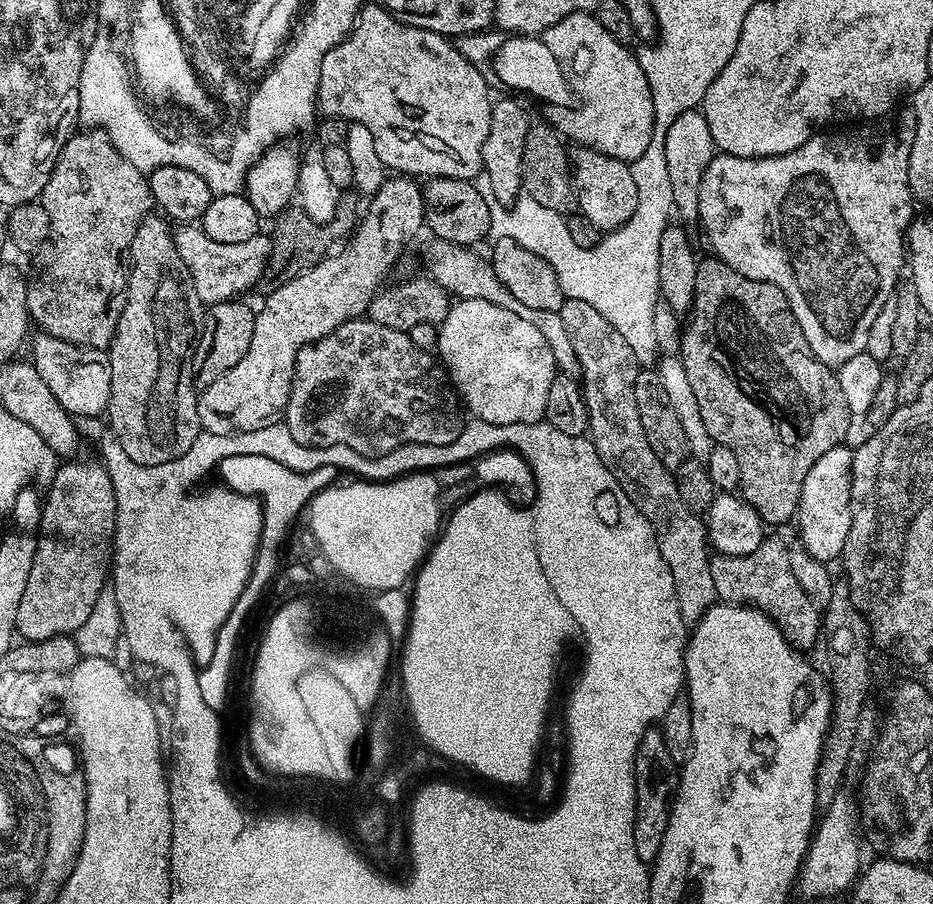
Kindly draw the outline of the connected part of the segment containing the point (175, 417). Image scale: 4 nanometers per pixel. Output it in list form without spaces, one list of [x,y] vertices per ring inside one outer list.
[[[156,214],[145,216],[136,227],[134,242],[126,256],[130,261],[126,272],[128,292],[124,295],[124,309],[120,312],[116,333],[106,356],[108,369],[112,372],[106,419],[112,427],[109,428],[111,435],[136,464],[164,464],[186,454],[186,450],[190,450],[190,446],[194,446],[196,439],[202,435],[196,409],[198,392],[194,387],[192,371],[192,353],[198,328],[195,323],[192,325],[188,300],[179,282],[172,277],[172,272],[179,273],[182,265],[176,243],[172,240],[169,221]]]

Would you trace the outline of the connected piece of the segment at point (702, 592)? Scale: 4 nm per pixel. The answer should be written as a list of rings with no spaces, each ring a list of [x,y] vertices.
[[[565,299],[559,313],[563,325],[566,326],[566,334],[570,336],[570,343],[574,346],[574,354],[580,363],[578,376],[582,381],[592,445],[598,450],[604,465],[619,482],[620,491],[628,495],[630,502],[634,502],[636,509],[650,522],[656,535],[658,550],[662,550],[662,558],[666,558],[666,566],[670,566],[670,574],[674,574],[682,622],[685,626],[695,626],[704,617],[706,610],[718,600],[714,590],[714,574],[710,574],[710,545],[706,524],[697,513],[690,511],[686,502],[682,502],[682,497],[678,495],[675,475],[669,468],[662,466],[662,462],[658,462],[658,454],[654,454],[654,450],[650,450],[650,442],[646,442],[646,430],[642,430],[634,398],[636,375],[642,371],[641,365],[637,364],[634,350],[630,350],[626,338],[622,338],[622,334],[618,334],[618,330],[614,330],[614,326],[610,326],[610,322],[606,322],[606,318],[602,318],[602,314],[598,314],[598,310],[590,306],[590,302]]]

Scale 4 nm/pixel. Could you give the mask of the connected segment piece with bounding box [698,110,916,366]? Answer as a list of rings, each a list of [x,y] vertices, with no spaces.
[[[908,110],[901,116],[893,115],[891,118],[881,119],[879,122],[864,122],[859,126],[852,126],[849,132],[832,132],[836,130],[824,130],[819,134],[813,134],[811,138],[802,146],[790,150],[781,156],[730,156],[727,154],[717,154],[706,166],[704,177],[700,183],[700,215],[699,223],[704,223],[704,232],[708,235],[708,240],[712,243],[715,255],[723,264],[730,265],[738,274],[746,278],[754,278],[762,282],[770,282],[774,286],[784,285],[786,272],[792,274],[800,282],[800,288],[804,292],[812,292],[810,296],[818,296],[814,292],[826,290],[830,294],[830,304],[822,308],[822,320],[826,328],[831,329],[830,334],[836,338],[828,340],[814,340],[808,343],[810,350],[823,364],[829,366],[839,366],[845,364],[850,358],[854,358],[859,352],[865,351],[868,347],[868,334],[870,325],[874,318],[878,318],[878,310],[889,303],[894,289],[901,279],[900,267],[906,264],[906,233],[914,219],[912,204],[914,197],[908,171],[910,170],[910,150],[914,146],[914,134],[916,133],[916,113]]]

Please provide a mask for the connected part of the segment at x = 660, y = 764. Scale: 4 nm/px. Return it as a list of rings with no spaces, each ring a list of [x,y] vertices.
[[[649,727],[648,731],[642,734],[636,751],[634,848],[638,850],[638,858],[645,866],[655,861],[658,850],[662,846],[662,838],[668,825],[668,814],[678,791],[679,782],[678,766],[670,758],[670,750],[666,750],[666,742],[662,738],[659,727]]]

